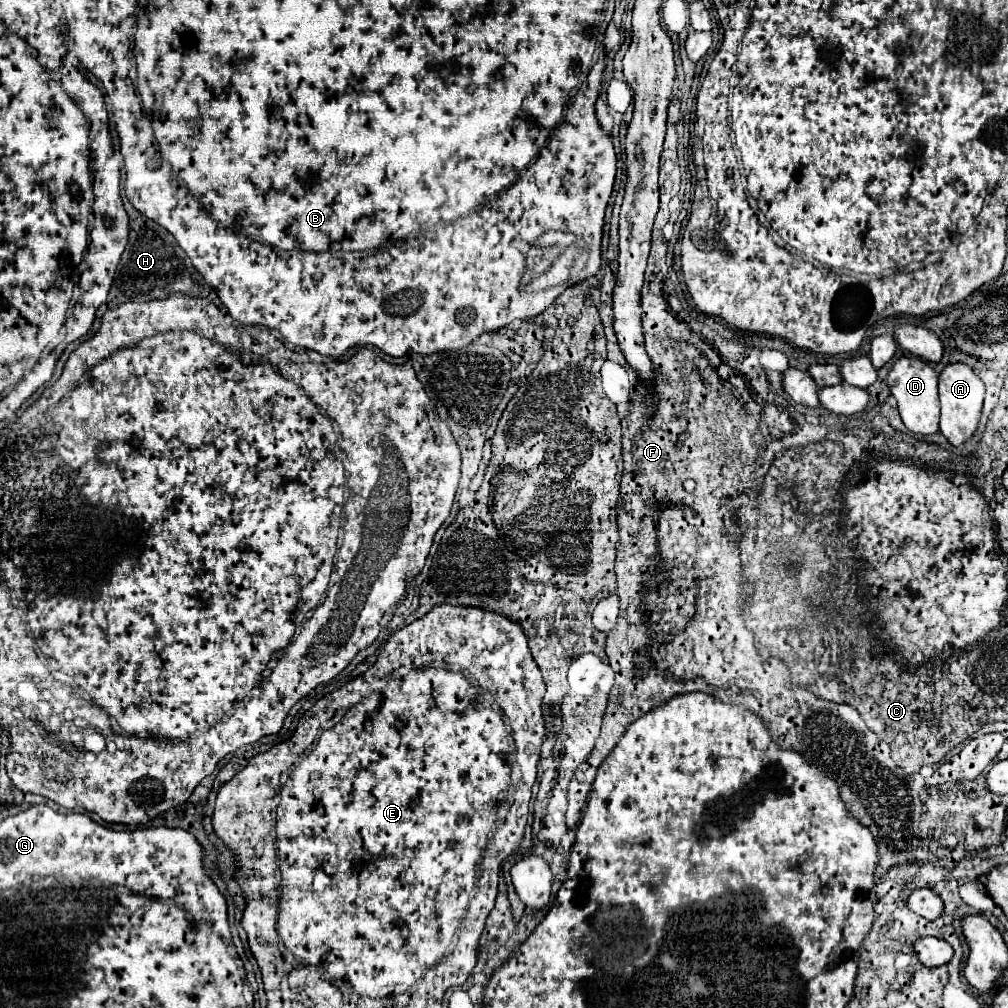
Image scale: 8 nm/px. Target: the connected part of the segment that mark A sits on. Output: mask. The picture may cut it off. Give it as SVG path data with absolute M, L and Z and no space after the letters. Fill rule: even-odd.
M952 363L946 365L946 369L940 373L940 433L954 445L960 447L968 439L974 437L980 415L982 415L982 401L984 401L984 383L982 379L964 363Z

